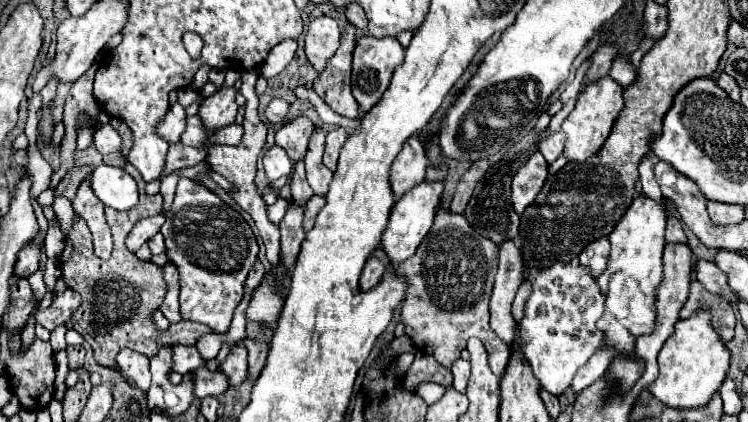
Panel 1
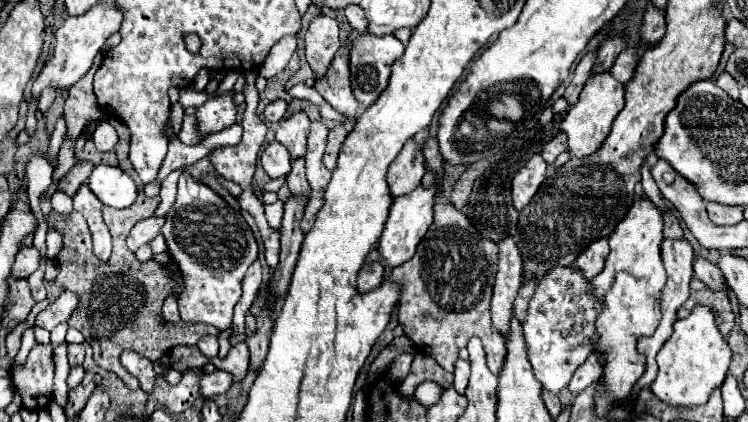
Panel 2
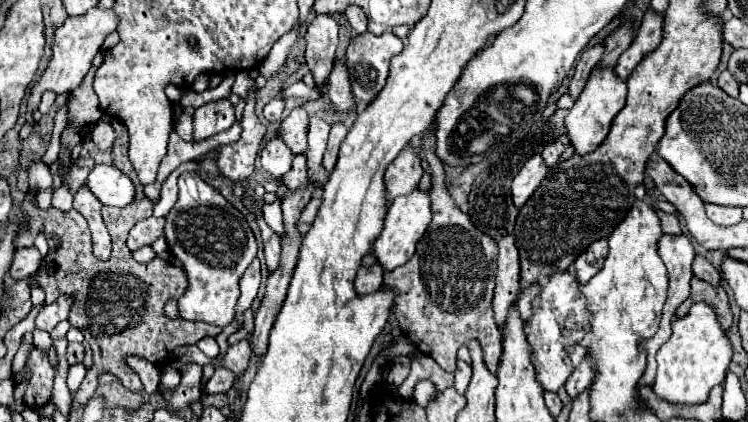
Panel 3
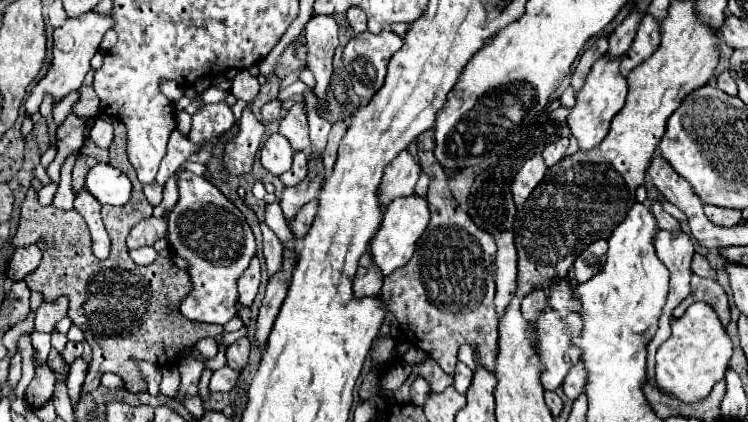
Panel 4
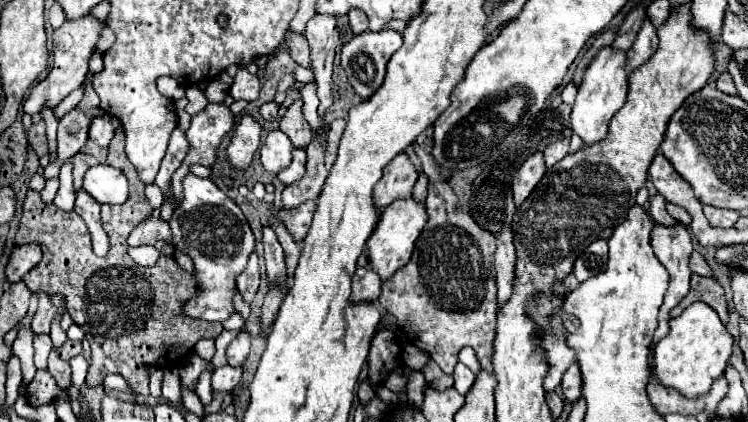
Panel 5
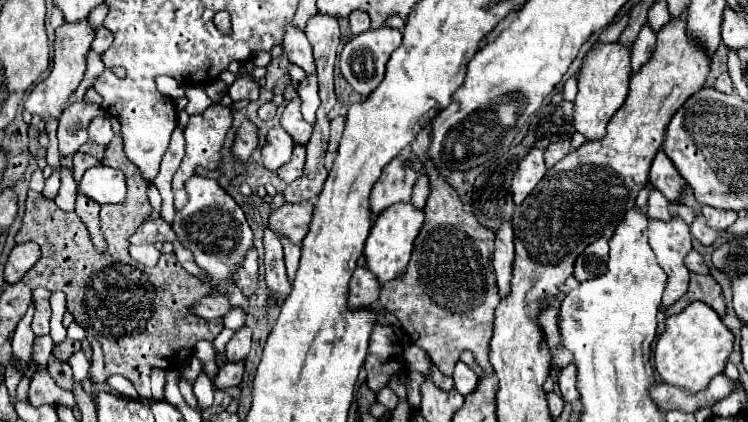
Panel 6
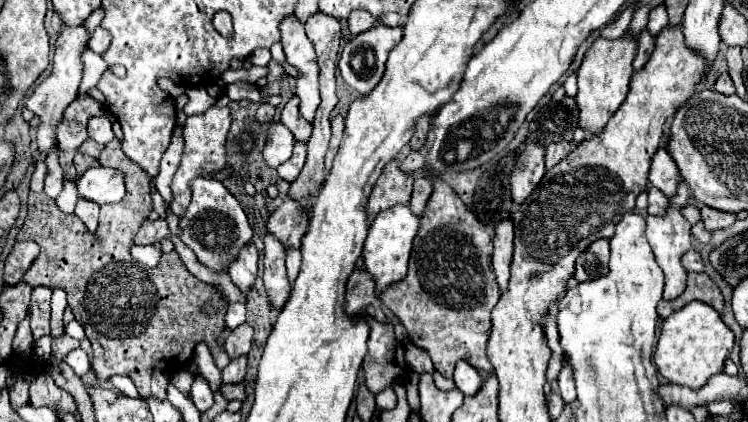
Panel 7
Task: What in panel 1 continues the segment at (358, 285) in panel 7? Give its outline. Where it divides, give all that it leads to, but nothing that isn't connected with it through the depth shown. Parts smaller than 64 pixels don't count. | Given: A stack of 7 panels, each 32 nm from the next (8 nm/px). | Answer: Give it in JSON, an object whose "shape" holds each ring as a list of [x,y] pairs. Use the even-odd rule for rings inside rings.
{"shape":[[[370,258],[370,260],[366,262],[362,274],[360,274],[360,290],[362,290],[362,292],[368,292],[368,290],[372,290],[374,286],[378,286],[380,280],[382,280],[384,270],[386,270],[386,268],[384,268],[384,264],[382,264],[378,258]]]}

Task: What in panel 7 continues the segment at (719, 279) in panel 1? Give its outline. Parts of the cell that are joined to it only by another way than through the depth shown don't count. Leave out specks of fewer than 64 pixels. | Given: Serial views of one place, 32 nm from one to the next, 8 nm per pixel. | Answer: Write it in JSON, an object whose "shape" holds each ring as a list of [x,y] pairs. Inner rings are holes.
{"shape":[[[688,250],[682,254],[682,266],[686,270],[694,270],[694,272],[704,272],[704,264],[702,264],[702,258],[696,250]]]}

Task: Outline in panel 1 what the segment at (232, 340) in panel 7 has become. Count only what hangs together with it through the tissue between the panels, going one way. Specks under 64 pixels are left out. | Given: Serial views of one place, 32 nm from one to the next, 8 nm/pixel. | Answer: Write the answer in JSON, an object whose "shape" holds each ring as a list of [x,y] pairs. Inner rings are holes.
{"shape":[[[238,342],[236,346],[232,346],[228,358],[224,362],[218,362],[222,372],[226,372],[230,376],[230,384],[238,386],[246,376],[248,376],[248,350],[244,346],[244,342]]]}

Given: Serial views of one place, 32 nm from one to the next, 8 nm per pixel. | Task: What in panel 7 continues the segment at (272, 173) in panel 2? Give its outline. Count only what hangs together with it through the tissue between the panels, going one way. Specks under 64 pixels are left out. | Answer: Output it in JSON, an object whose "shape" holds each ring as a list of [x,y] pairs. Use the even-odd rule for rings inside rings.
{"shape":[[[276,122],[268,128],[268,138],[264,146],[264,160],[270,168],[278,168],[282,162],[286,162],[292,156],[294,136],[292,132],[282,124]]]}

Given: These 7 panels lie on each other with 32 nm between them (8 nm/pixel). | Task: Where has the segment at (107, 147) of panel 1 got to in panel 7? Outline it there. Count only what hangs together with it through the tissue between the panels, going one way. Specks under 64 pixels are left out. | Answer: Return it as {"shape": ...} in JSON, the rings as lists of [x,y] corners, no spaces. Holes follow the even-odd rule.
{"shape":[[[92,116],[88,120],[88,136],[92,140],[96,140],[98,144],[108,144],[114,138],[112,122],[108,118],[102,118],[102,116]]]}

